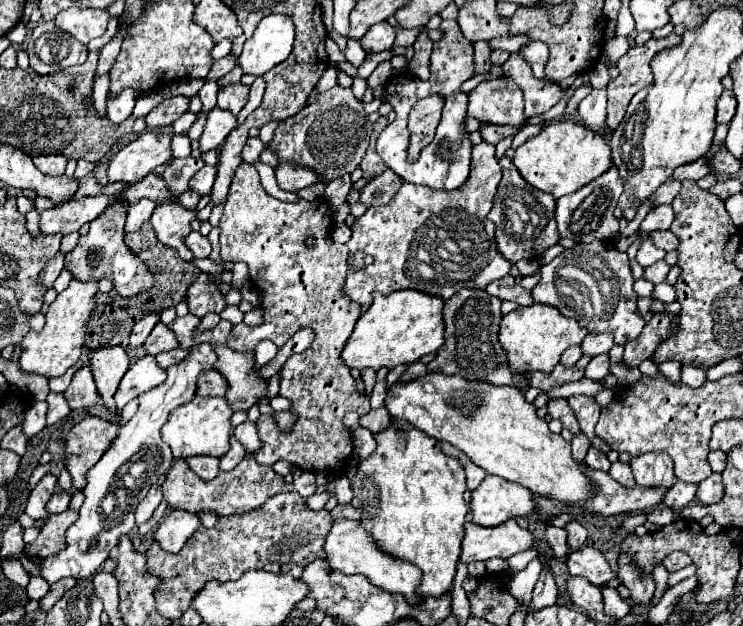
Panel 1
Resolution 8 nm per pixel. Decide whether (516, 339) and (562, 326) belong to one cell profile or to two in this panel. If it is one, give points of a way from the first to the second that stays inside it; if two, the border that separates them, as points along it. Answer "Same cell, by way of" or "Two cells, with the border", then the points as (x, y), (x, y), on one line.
Same cell, by way of (539, 329)

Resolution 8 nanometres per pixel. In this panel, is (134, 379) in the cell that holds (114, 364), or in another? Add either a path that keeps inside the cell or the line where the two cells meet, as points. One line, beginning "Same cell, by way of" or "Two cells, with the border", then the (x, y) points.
Two cells, with the border (115, 412), (114, 395), (131, 365)

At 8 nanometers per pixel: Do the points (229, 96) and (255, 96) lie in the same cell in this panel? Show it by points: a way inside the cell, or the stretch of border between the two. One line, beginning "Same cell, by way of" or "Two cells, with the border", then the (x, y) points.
Two cells, with the border (237, 118), (239, 118), (240, 111), (242, 111), (244, 105), (246, 105), (246, 103), (248, 102), (249, 86)

